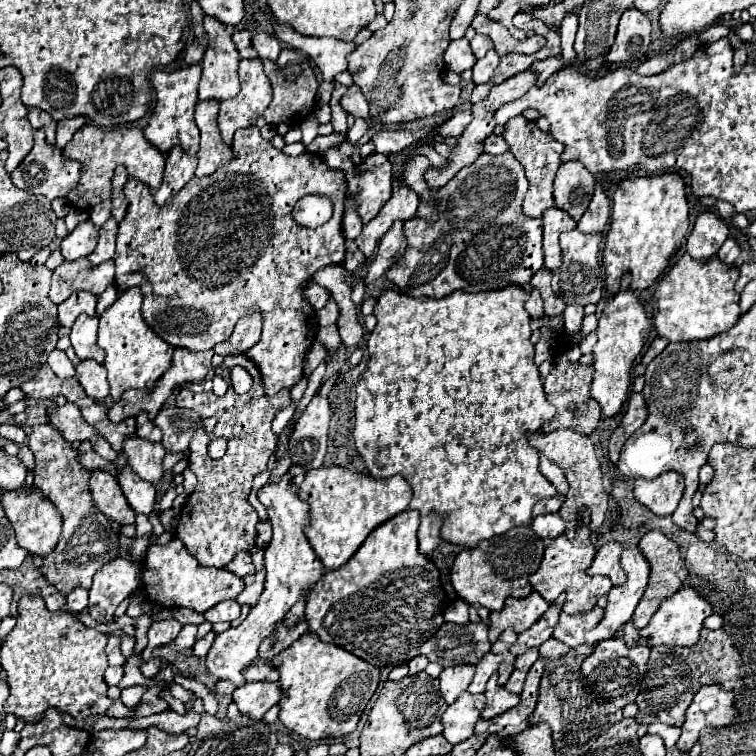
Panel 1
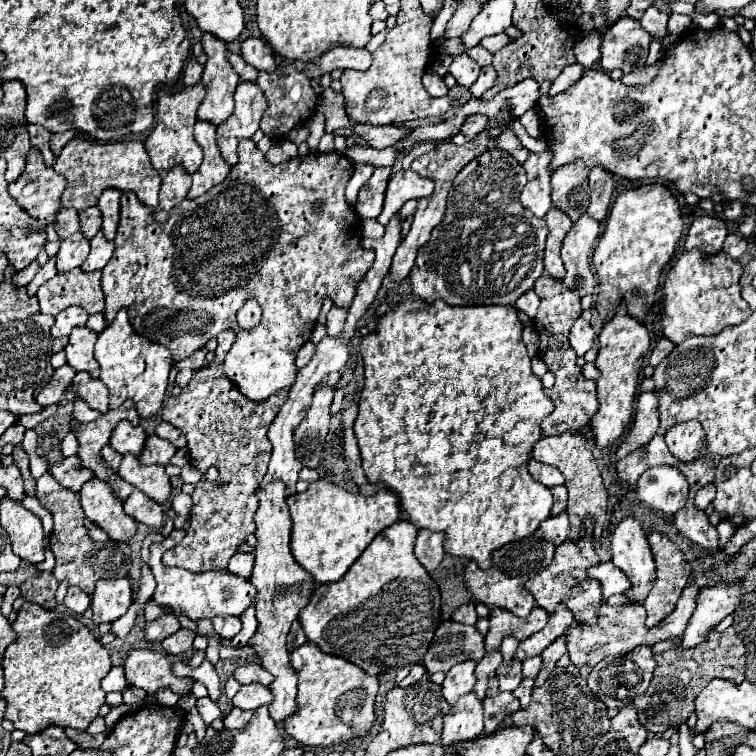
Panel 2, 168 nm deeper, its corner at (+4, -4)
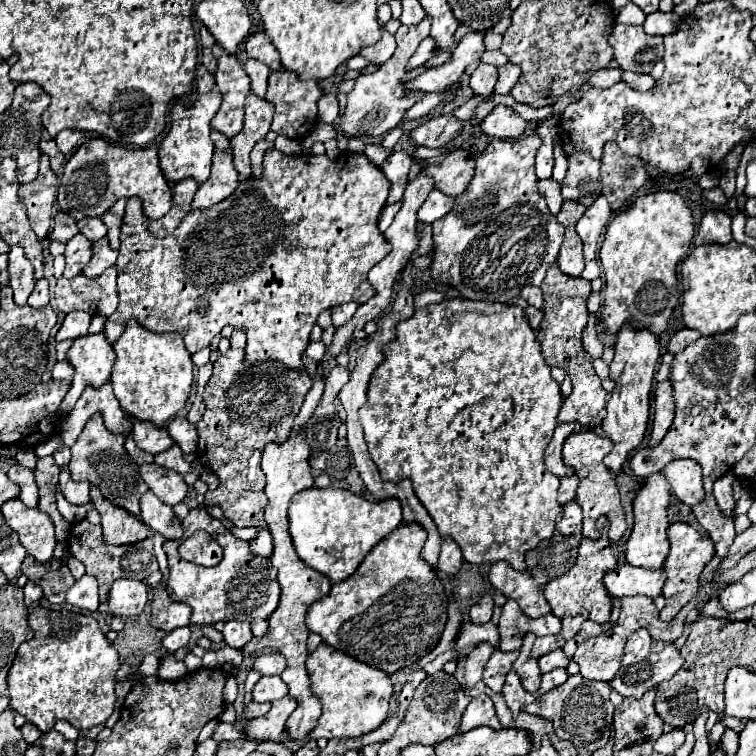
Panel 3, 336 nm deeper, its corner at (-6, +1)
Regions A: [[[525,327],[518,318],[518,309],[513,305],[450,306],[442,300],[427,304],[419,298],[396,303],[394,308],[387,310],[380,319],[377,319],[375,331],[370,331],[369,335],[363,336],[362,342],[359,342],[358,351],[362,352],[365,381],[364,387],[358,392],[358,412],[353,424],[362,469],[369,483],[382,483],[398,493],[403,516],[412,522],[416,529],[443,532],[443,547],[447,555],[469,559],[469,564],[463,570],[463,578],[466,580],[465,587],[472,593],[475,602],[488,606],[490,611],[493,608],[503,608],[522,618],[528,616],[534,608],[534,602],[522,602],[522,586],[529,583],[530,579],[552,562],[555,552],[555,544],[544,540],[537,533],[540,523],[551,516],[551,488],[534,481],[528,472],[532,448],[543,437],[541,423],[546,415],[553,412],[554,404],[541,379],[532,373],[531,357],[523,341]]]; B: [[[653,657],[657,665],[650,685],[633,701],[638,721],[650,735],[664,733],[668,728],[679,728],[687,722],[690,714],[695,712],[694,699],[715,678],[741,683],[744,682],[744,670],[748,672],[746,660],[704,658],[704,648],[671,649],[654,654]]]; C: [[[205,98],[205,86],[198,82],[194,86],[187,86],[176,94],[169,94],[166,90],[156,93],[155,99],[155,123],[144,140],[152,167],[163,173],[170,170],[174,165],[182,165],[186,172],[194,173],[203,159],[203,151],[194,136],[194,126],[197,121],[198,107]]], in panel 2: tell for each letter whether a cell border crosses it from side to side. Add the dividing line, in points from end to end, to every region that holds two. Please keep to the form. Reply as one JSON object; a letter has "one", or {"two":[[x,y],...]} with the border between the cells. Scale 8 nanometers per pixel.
{"A":{"two":[[537,533],[498,547],[490,555],[488,568],[483,569],[473,560],[469,561]]},"B":"one","C":"one"}

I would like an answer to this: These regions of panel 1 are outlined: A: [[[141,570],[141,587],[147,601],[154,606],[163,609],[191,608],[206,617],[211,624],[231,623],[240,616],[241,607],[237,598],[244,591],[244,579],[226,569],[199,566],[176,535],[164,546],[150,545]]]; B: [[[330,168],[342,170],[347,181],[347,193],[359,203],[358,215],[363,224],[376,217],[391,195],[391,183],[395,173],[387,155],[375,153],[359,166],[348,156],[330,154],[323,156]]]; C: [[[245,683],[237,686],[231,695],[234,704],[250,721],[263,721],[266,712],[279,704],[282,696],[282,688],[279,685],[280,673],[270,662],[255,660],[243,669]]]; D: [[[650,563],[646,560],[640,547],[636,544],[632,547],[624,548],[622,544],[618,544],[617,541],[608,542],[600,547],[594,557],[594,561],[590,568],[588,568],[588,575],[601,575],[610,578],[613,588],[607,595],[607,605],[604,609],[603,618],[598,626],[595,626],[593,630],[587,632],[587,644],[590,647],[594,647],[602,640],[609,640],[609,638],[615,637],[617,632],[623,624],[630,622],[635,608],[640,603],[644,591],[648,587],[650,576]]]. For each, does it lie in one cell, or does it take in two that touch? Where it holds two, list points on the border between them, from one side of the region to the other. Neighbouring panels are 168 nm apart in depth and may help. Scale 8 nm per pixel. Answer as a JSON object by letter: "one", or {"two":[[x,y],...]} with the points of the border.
{"A":{"two":[[236,601],[226,599],[218,602],[203,615]]},"B":"one","C":{"two":[[278,681],[262,680],[245,683]]},"D":{"two":[[625,549],[619,558],[625,580],[620,585],[613,586]]}}

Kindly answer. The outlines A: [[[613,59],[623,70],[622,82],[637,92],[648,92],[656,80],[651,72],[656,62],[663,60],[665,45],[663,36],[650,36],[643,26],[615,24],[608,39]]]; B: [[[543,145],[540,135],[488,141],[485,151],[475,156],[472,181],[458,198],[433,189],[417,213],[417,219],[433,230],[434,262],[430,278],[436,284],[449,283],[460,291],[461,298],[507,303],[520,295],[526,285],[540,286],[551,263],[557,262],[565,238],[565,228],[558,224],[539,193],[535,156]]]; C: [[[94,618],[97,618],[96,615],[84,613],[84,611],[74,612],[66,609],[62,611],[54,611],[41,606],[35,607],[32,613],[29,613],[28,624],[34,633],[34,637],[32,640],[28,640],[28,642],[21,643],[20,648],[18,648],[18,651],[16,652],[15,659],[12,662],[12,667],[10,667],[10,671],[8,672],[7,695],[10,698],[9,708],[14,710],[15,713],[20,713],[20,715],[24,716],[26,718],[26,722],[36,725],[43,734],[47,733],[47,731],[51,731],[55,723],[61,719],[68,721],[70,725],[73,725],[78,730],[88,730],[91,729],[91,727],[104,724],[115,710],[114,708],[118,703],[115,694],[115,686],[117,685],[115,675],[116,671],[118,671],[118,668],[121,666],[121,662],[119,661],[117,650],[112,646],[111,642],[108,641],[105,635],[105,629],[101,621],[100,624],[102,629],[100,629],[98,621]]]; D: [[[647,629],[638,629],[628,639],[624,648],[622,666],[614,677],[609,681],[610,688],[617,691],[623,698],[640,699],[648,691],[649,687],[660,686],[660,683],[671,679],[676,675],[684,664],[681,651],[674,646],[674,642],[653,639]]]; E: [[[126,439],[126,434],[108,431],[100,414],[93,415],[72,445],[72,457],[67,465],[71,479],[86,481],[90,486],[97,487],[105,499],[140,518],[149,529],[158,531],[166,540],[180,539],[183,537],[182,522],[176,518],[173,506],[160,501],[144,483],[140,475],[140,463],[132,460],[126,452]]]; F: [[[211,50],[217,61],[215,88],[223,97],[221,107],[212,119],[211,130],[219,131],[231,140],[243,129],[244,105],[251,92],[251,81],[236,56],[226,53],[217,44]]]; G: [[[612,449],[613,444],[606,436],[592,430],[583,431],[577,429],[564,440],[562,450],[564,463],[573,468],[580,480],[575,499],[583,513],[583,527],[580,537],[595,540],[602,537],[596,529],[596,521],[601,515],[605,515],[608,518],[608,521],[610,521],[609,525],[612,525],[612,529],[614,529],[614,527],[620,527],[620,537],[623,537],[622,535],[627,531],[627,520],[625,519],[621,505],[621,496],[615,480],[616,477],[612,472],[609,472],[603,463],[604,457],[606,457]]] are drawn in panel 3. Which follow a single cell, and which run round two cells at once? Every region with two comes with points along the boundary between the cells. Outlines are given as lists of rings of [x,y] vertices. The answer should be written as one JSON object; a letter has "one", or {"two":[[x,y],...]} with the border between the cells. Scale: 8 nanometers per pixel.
{"A":{"two":[[623,71],[637,72],[650,74]]},"B":{"two":[[455,198],[452,209],[430,225]]},"C":"one","D":"one","E":{"two":[[148,489],[139,498],[139,517]]},"F":"one","G":"one"}

